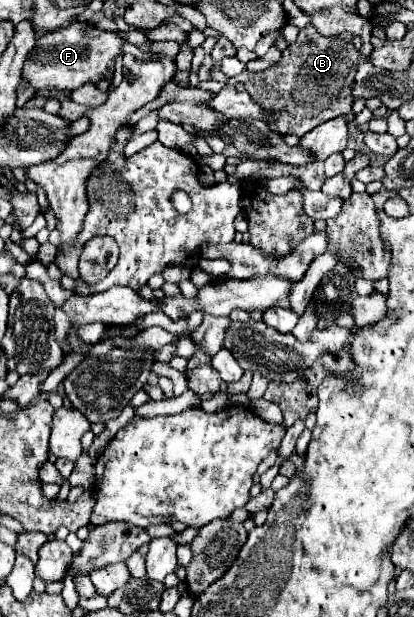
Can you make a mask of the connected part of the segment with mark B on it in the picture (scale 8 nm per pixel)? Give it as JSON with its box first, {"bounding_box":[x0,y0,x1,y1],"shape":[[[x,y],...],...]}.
{"bounding_box":[238,25,358,137],"shape":[[[308,25],[300,29],[298,41],[282,53],[280,63],[260,73],[244,71],[238,79],[246,79],[244,85],[248,95],[262,107],[262,111],[270,111],[272,131],[282,133],[284,129],[294,129],[288,133],[302,137],[320,123],[350,113],[350,85],[354,83],[356,67],[358,51],[352,43],[340,43],[334,37],[322,37],[312,25]]]}

